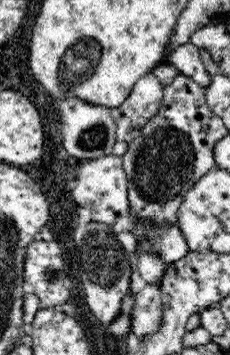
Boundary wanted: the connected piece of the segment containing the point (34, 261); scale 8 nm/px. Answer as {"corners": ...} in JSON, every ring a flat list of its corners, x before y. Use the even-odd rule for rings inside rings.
{"corners":[[38,240,26,247,24,282,31,285,41,309,59,308,69,301,70,284,63,270,61,248,55,240]]}

